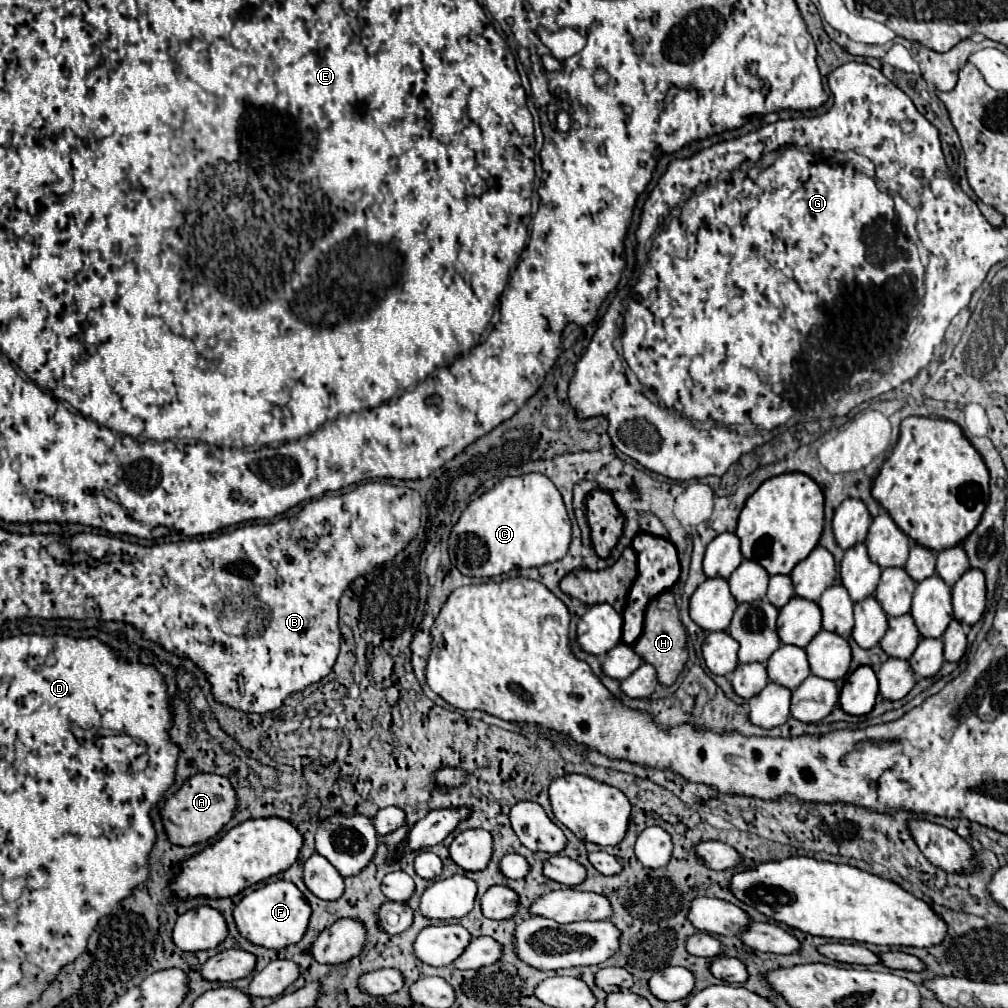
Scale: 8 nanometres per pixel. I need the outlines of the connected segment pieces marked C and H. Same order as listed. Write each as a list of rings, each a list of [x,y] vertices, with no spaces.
[[[538,472],[506,476],[474,498],[448,538],[452,564],[466,576],[492,578],[512,568],[532,568],[560,560],[570,544],[572,528],[556,486]]]
[[[662,592],[648,604],[644,614],[644,630],[640,638],[634,642],[634,650],[646,664],[652,664],[656,668],[656,676],[662,686],[672,686],[676,682],[678,674],[682,672],[688,660],[688,648],[686,648],[686,630],[682,630],[678,608],[670,592]]]

